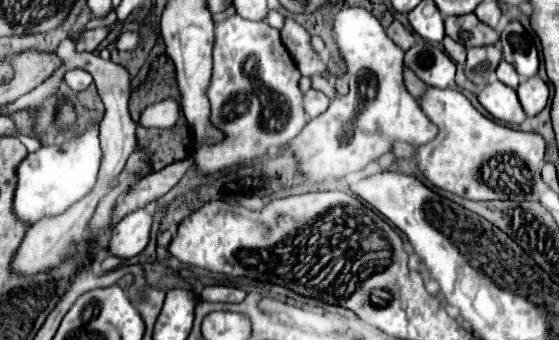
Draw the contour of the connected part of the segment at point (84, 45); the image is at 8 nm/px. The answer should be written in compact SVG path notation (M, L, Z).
M98 26L98 28L90 30L90 32L84 32L84 36L82 36L80 44L76 46L76 50L78 50L78 52L92 52L92 50L106 38L104 32L106 32L106 30L102 30L102 26Z

